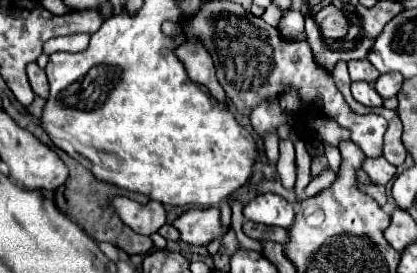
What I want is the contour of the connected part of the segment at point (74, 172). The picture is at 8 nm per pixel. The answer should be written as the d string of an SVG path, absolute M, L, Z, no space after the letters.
M79 163L75 167L69 167L69 179L65 181L65 201L67 201L67 215L73 217L73 221L77 221L91 237L95 237L97 241L107 241L111 245L117 245L121 247L125 253L129 255L147 255L149 249L153 249L153 241L149 237L143 237L135 231L131 231L131 227L123 225L123 221L119 219L119 215L115 213L111 201L113 197L129 197L133 201L139 201L139 195L137 193L131 193L131 191L125 191L115 187L115 185L107 185L103 181L97 181L93 177L91 171L83 169Z

